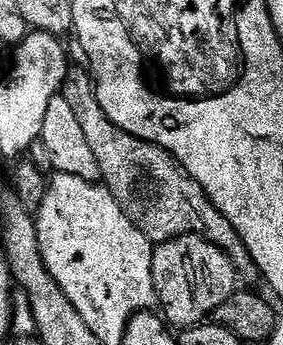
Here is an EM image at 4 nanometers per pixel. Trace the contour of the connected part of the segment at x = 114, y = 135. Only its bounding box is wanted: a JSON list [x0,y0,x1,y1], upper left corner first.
[64,64,255,274]

